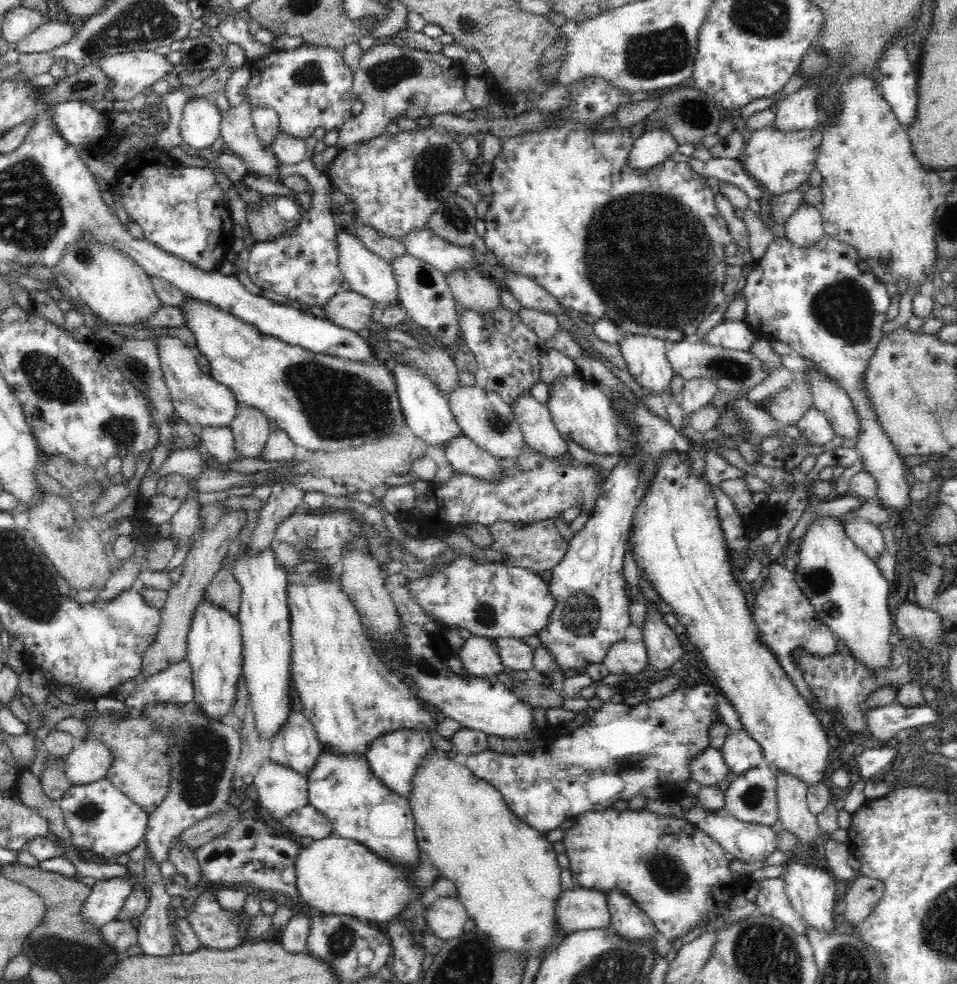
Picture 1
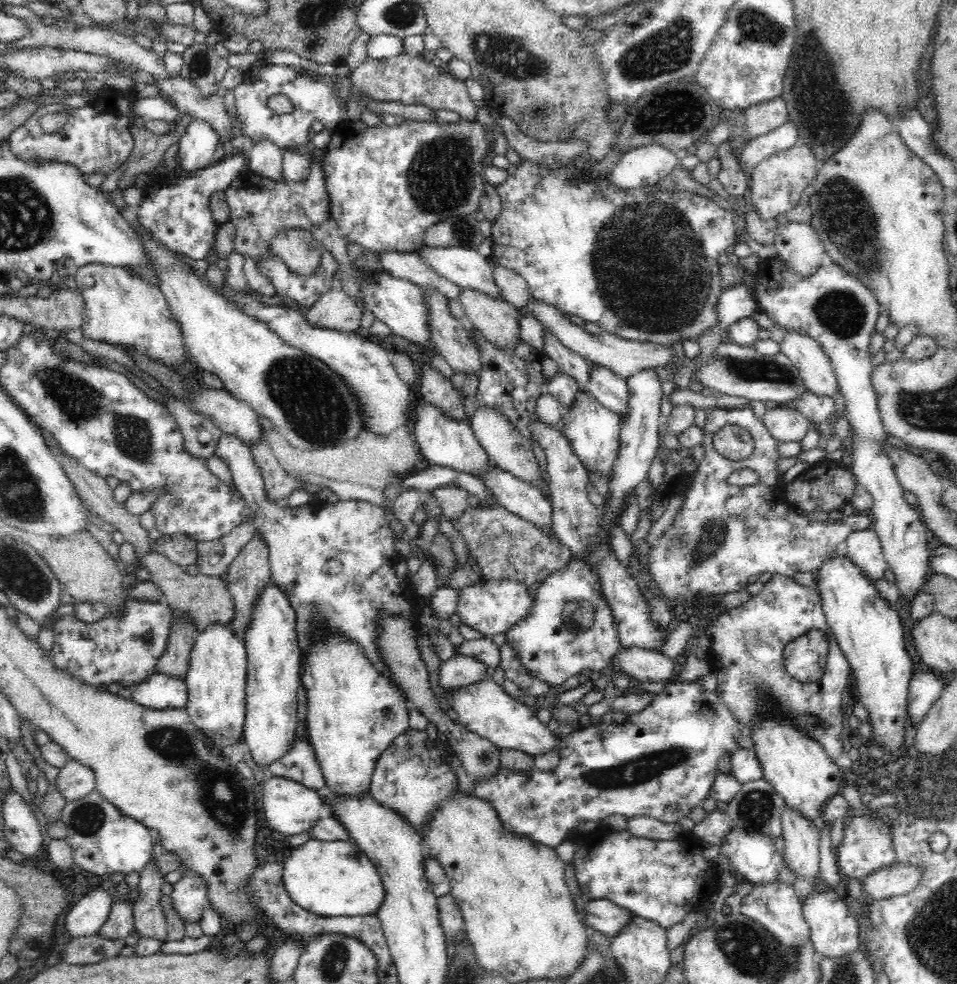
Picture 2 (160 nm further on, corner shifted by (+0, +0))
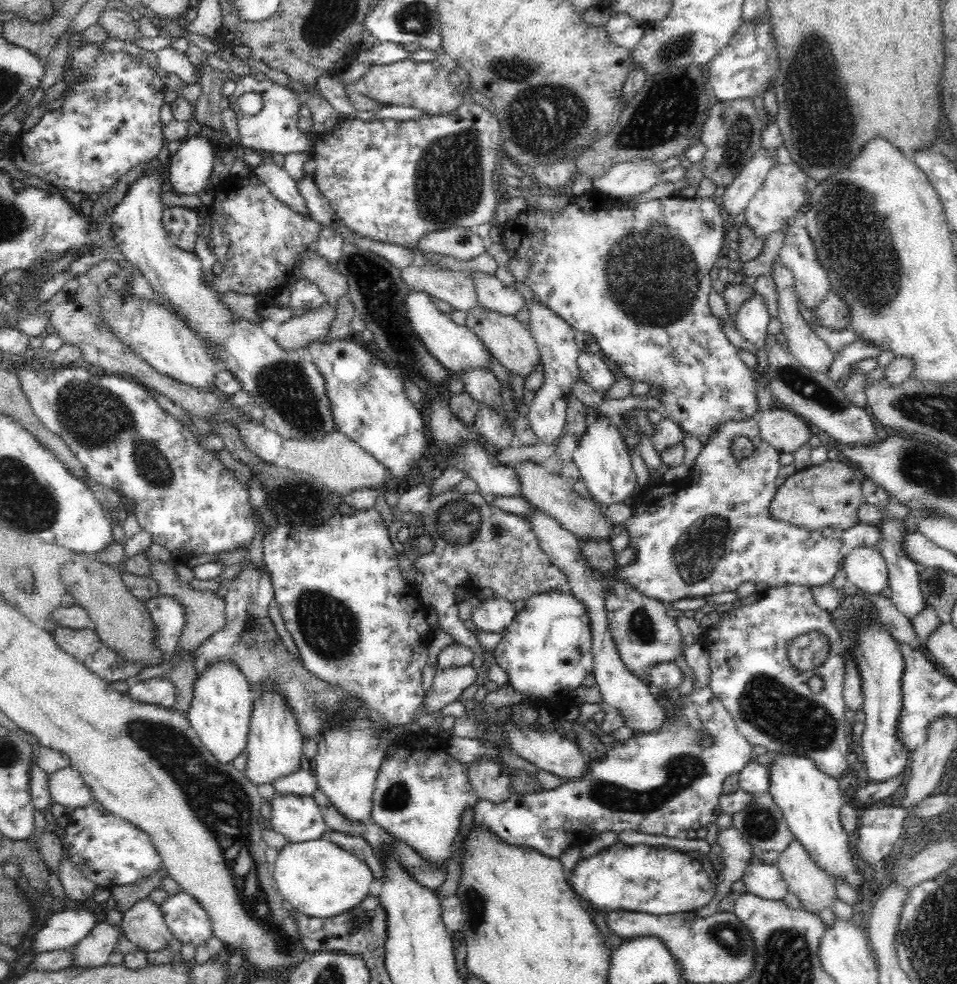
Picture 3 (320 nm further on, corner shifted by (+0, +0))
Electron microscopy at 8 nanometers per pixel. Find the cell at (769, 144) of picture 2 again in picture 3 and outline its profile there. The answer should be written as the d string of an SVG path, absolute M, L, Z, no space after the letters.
M764 149L755 152L751 161L740 171L740 174L728 185L719 198L722 211L730 218L744 212L752 197L758 192L768 171L773 167L774 155L768 155Z

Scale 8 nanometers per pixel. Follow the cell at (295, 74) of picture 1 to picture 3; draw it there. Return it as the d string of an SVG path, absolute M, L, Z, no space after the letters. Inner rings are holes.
M252 74L240 78L236 82L235 91L229 96L229 108L235 112L237 118L237 128L240 134L239 146L244 149L255 149L267 155L269 152L278 152L278 154L292 155L296 152L310 151L313 148L313 140L307 137L307 134L298 129L296 118L298 118L298 99L292 90L278 86L270 79L266 78L262 82L256 82ZM246 92L256 92L260 94L263 100L262 110L254 116L242 114L236 106L236 100L246 94Z

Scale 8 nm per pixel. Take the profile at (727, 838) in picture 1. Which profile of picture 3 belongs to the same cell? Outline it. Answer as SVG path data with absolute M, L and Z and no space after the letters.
M757 852L744 871L742 880L746 885L746 892L764 897L765 900L783 901L789 893L788 884L776 865L761 864L759 857L760 853Z

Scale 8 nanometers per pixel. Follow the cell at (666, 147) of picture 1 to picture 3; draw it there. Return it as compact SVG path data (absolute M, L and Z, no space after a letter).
M634 159L613 166L606 174L593 180L593 188L622 199L644 194L658 183L661 173L658 164L644 159Z

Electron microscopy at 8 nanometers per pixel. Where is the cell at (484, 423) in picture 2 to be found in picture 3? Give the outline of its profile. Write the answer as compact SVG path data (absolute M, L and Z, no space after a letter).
M532 461L518 463L513 467L518 472L519 483L522 484L522 497L536 509L546 513L548 517L557 520L566 531L572 533L579 541L610 540L611 522L604 515L602 507L596 506L582 495L578 495L569 480L560 475L548 474L546 470Z

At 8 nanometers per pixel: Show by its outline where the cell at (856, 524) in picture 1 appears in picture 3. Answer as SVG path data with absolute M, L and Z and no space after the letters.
M859 546L845 554L842 569L846 581L854 584L858 592L866 595L880 595L889 586L889 572L885 559L879 550Z

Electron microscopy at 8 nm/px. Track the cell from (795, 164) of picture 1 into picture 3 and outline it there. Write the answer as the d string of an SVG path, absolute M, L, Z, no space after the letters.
M794 162L783 165L780 163L774 164L768 171L762 186L745 208L745 223L752 229L752 233L756 235L756 238L763 241L773 232L780 231L787 218L795 216L797 210L807 207L809 194L806 190L806 181L808 177L798 166Z

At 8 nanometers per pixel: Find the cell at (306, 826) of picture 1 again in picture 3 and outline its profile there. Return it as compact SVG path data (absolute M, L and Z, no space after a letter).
M335 831L330 832L330 839L332 839L332 843L352 853L359 860L363 860L373 872L374 882L383 881L384 863L380 860L380 856L366 843L366 840Z

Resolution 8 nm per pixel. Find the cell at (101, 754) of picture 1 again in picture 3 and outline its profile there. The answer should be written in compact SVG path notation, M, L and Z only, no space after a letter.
M71 765L46 777L48 777L48 792L54 804L75 809L85 807L94 800L91 788Z

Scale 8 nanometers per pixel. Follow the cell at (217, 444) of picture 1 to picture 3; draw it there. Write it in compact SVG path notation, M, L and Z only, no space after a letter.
M253 476L250 479L250 488L247 490L249 497L250 497L250 504L254 508L258 508L257 510L260 510L262 512L262 518L264 518L265 524L270 524L273 526L272 532L269 532L266 537L263 538L263 553L264 553L264 562L266 563L266 569L270 571L271 574L271 581L273 582L273 591L275 592L275 601L277 602L277 606L281 612L282 620L284 621L284 624L286 625L287 631L290 633L290 636L292 636L295 646L298 649L298 652L300 654L301 662L306 667L306 670L308 672L311 672L312 675L317 676L320 680L323 680L324 682L327 682L328 684L331 684L335 689L340 691L344 696L349 696L352 698L360 698L364 702L364 708L369 709L369 711L372 713L372 716L376 718L380 718L381 720L388 721L388 726L390 727L396 727L401 728L405 724L408 724L408 722L411 722L412 720L417 718L417 711L418 706L420 706L422 702L422 698L424 697L425 690L422 687L422 668L426 666L426 662L428 659L428 647L430 643L432 642L435 631L433 631L428 622L427 622L427 616L426 616L426 608L424 604L422 604L422 601L419 598L408 598L406 594L406 587L407 582L402 577L402 574L400 573L400 569L398 569L398 561L396 561L396 552L392 548L391 540L389 539L388 535L388 528L384 525L384 520L380 518L380 514L375 509L356 509L356 512L354 512L354 516L342 516L342 514L335 514L334 516L331 516L328 518L326 523L322 523L318 526L311 526L311 528L308 528L306 526L300 525L299 527L292 527L290 528L290 525L285 526L278 526L278 521L276 520L276 517L274 517L274 511L273 509L269 508L269 505L266 504L266 493L265 490L261 488L261 485L258 484L257 478Z

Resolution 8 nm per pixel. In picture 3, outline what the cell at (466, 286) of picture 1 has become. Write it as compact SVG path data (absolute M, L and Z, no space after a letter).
M478 305L467 312L466 324L475 335L482 340L483 344L490 350L492 356L498 360L502 367L514 375L528 379L541 364L537 345L531 336L531 331L513 316L502 316L501 313L492 312L490 309Z

